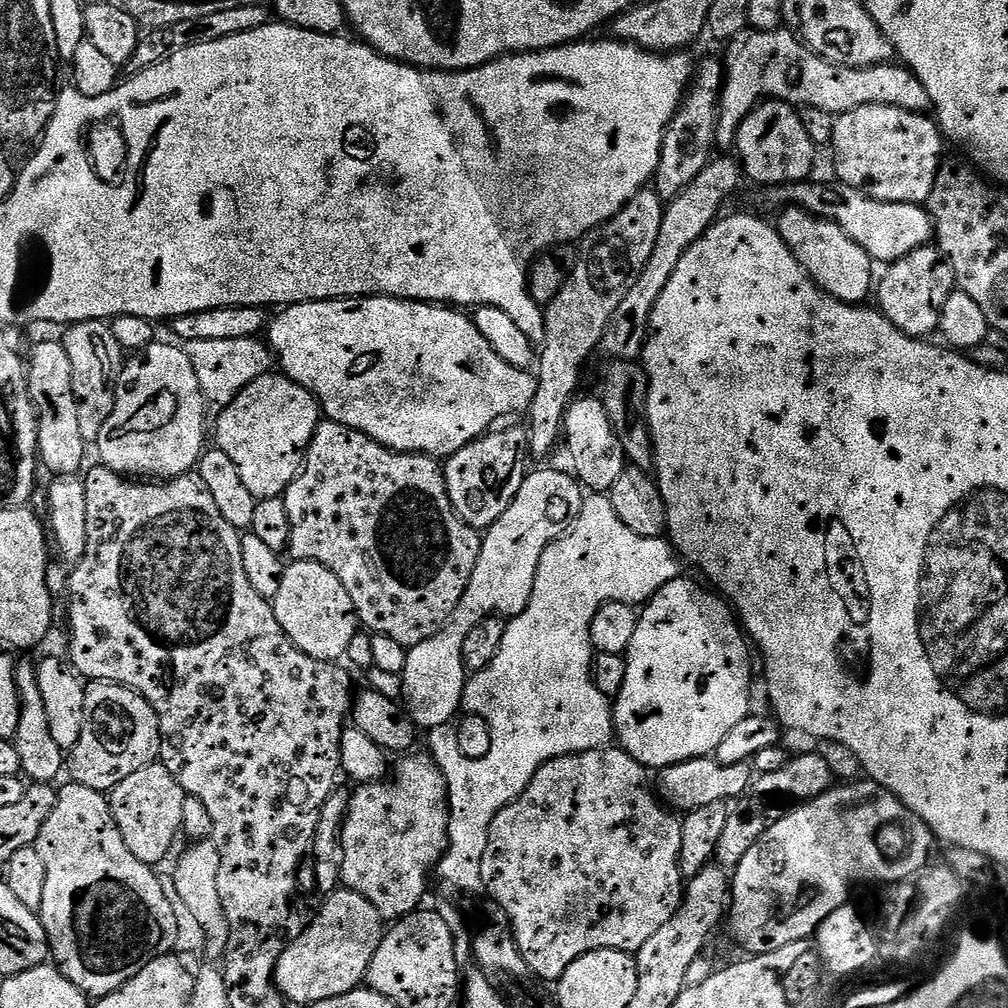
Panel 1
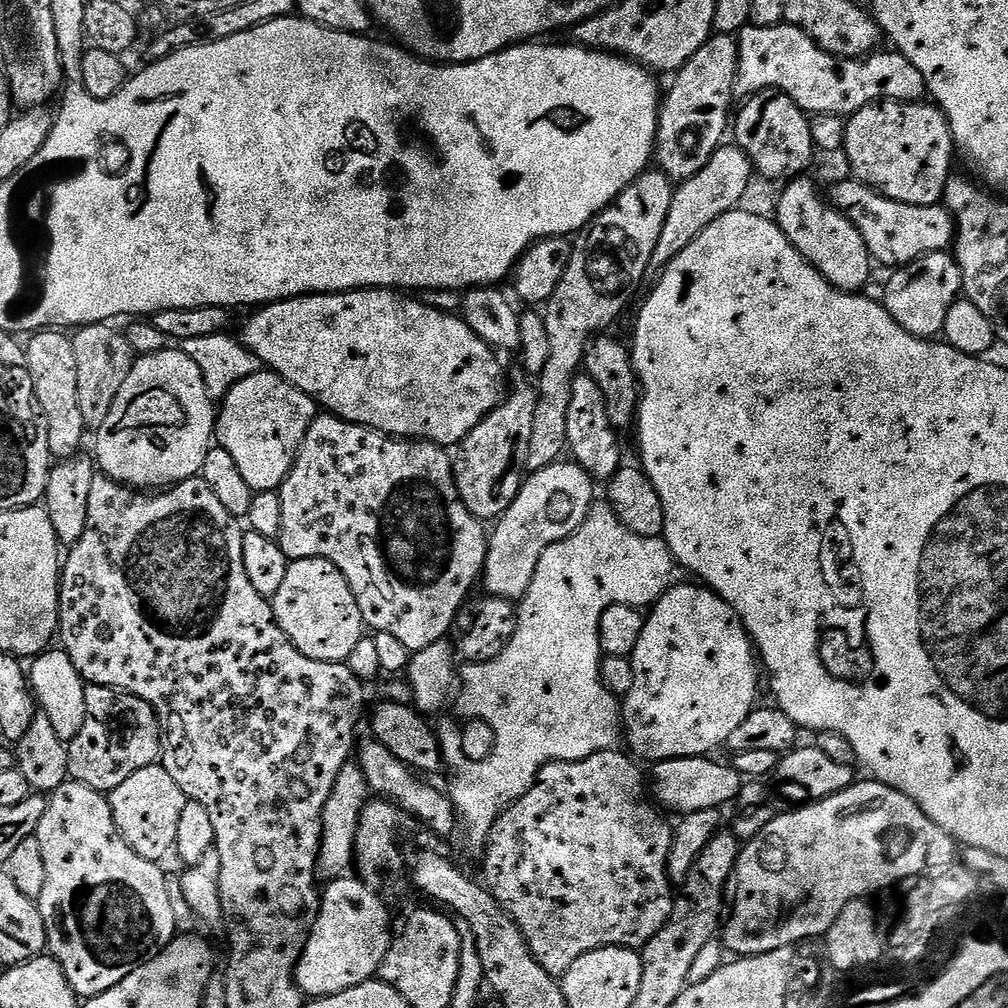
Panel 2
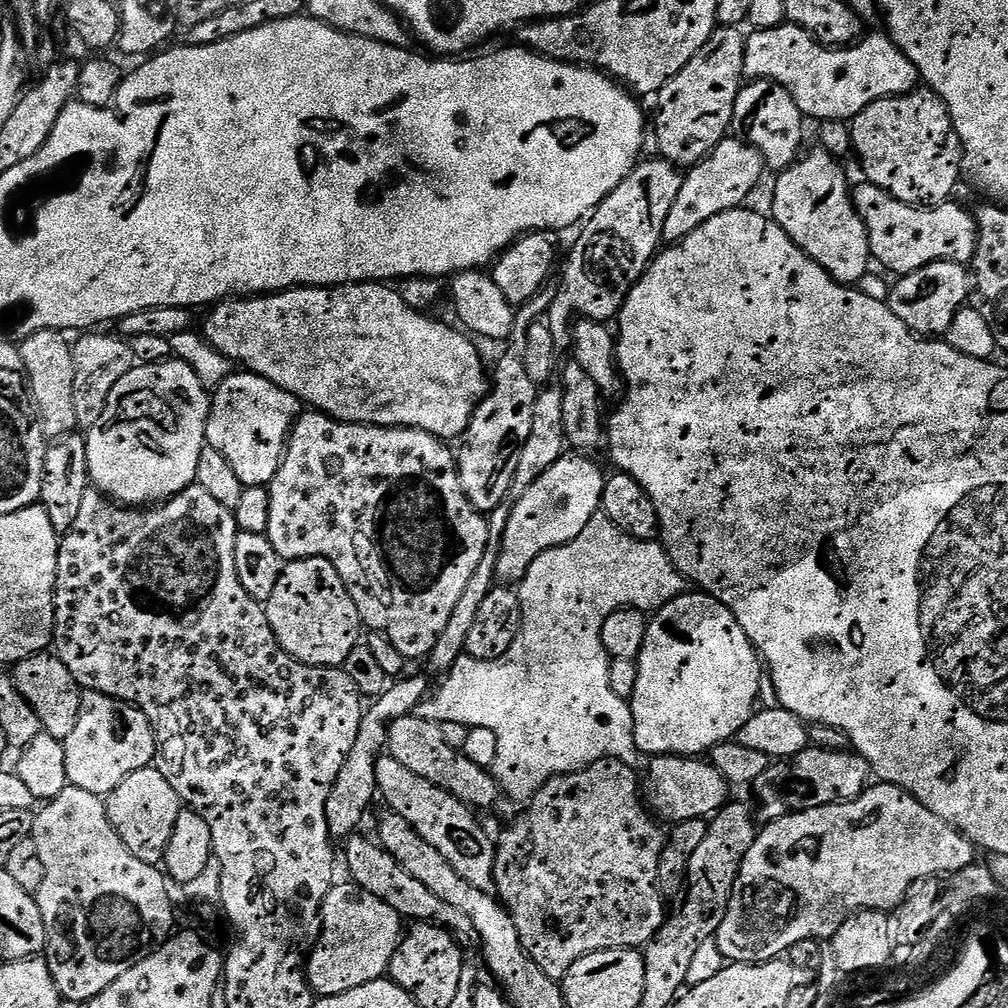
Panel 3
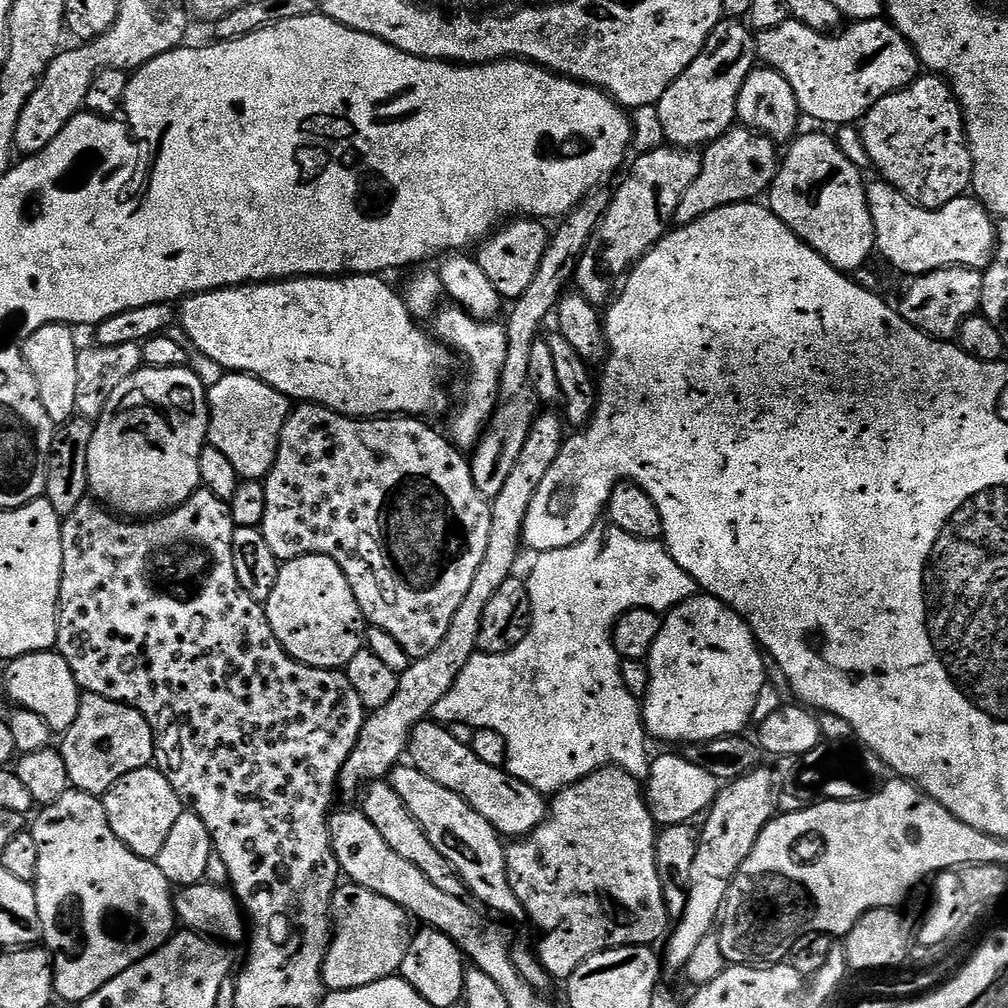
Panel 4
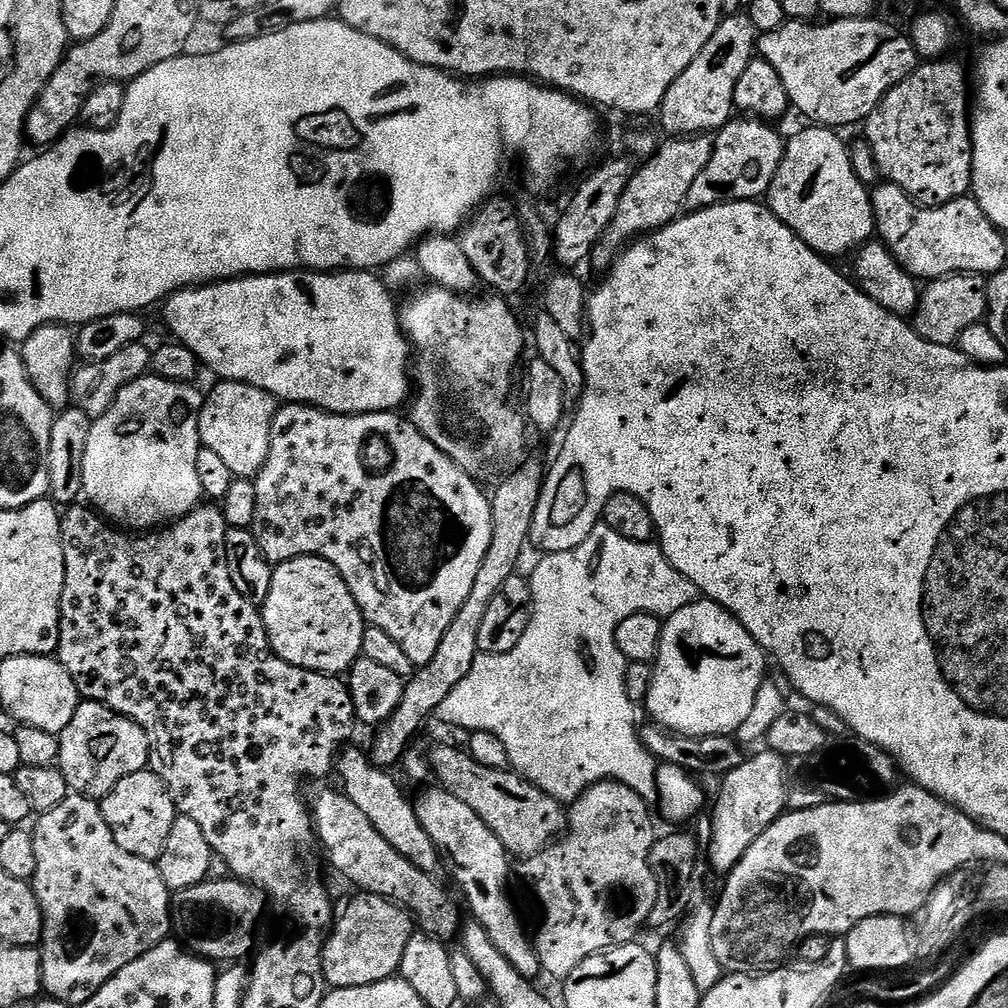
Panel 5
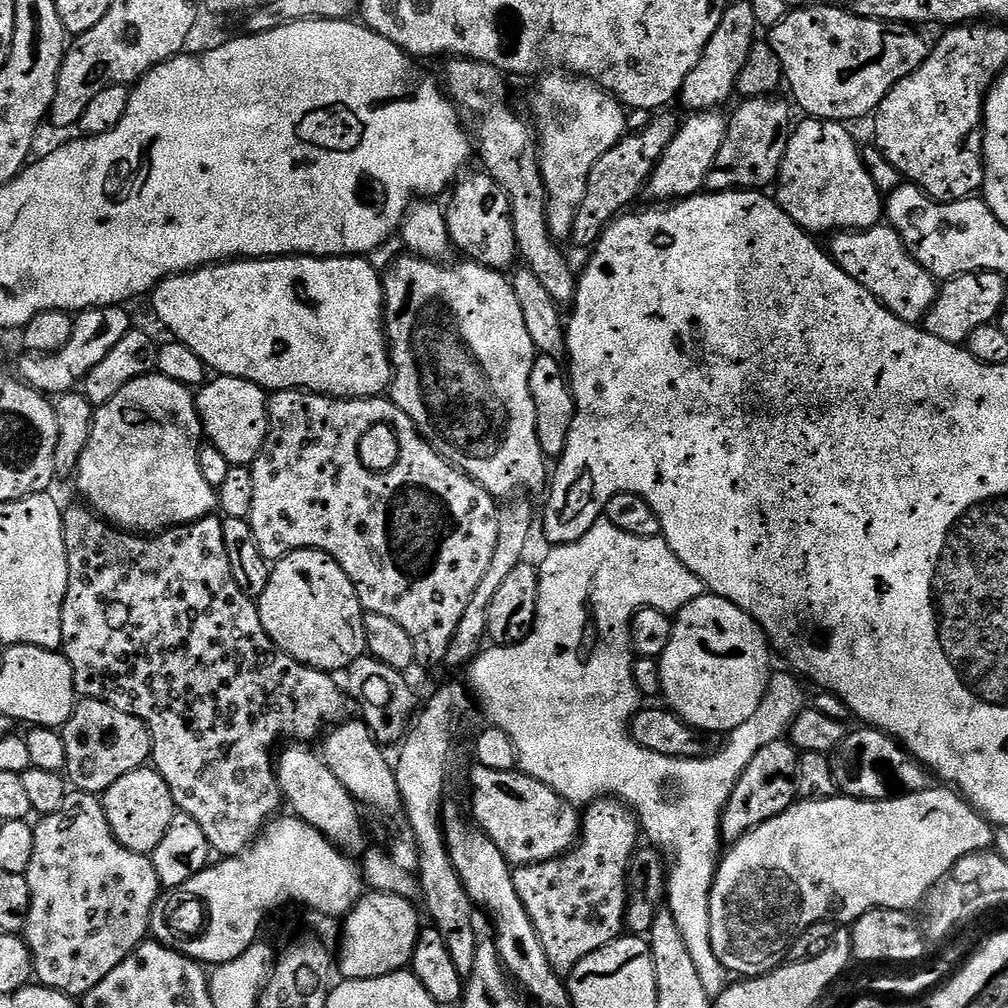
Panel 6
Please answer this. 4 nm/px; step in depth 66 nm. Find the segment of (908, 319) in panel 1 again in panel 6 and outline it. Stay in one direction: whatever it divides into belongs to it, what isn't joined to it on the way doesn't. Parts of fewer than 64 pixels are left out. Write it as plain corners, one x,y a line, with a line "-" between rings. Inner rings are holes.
971,272
943,281
939,285
934,306
930,306
924,315
924,331
934,334
934,338
942,338
942,342
963,345
970,334
978,330
978,326
986,326
999,317
1000,307
1006,303
1004,284
1005,277
997,272

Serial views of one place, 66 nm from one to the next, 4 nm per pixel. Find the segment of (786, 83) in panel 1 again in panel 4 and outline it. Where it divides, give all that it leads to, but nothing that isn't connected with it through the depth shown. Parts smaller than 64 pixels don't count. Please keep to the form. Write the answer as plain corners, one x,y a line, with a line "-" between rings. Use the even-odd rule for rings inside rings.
790,18
782,26
756,36
757,57
767,67
782,74
786,82
790,82
801,113
807,119
809,116
812,120
821,120
824,124
832,124
831,126
852,126
863,121
864,115
882,98
908,87
922,72
916,51
887,19
861,20
847,26
849,28
845,27
839,34
825,34
810,30
810,26

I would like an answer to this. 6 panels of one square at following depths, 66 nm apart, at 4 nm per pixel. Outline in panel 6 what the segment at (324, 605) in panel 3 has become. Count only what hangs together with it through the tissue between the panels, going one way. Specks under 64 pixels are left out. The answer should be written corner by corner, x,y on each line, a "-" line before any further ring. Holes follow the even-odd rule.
300,548
275,561
266,590
258,597
258,607
268,637
305,668
340,674
365,655
364,607
342,566
325,552

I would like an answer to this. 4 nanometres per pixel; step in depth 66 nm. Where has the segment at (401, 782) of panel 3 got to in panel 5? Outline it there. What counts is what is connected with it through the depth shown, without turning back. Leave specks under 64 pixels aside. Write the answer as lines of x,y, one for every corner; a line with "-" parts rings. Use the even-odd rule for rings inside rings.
431,786
420,797
415,797
416,817
422,822
422,830
430,834
430,842
440,852
445,861
453,864
452,876
458,887
464,891
468,904
472,907
475,923
480,924
490,934
490,942
498,946
498,950
526,979
535,981
536,975
541,975
540,954
536,941
524,929
512,900
508,897
508,860
510,853
498,842
494,830
466,806
454,794
445,788

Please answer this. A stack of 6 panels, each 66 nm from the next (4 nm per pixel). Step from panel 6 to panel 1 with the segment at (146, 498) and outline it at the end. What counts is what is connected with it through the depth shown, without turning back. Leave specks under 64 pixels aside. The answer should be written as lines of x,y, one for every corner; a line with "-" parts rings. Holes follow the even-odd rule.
153,342
125,359
116,387
114,410
102,426
102,434
94,441
100,451
99,463
105,468
129,478
171,478
191,473
199,465
205,451
204,408
206,401
198,386
198,374
194,374
192,360
183,347

